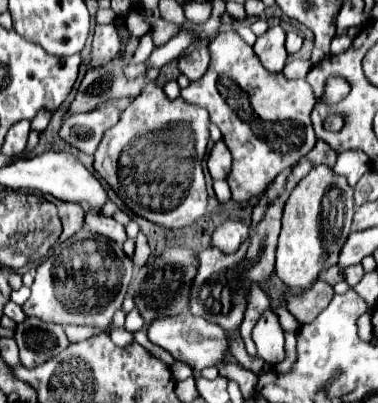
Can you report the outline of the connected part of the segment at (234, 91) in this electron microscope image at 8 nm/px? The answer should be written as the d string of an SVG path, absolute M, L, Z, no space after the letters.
M220 31L208 49L210 69L198 81L184 87L180 95L204 107L210 113L210 121L222 131L222 139L234 157L230 177L226 179L232 201L246 203L262 195L262 189L278 173L294 167L314 147L316 135L310 123L314 95L306 79L286 81L282 73L266 71L252 47L236 31Z

